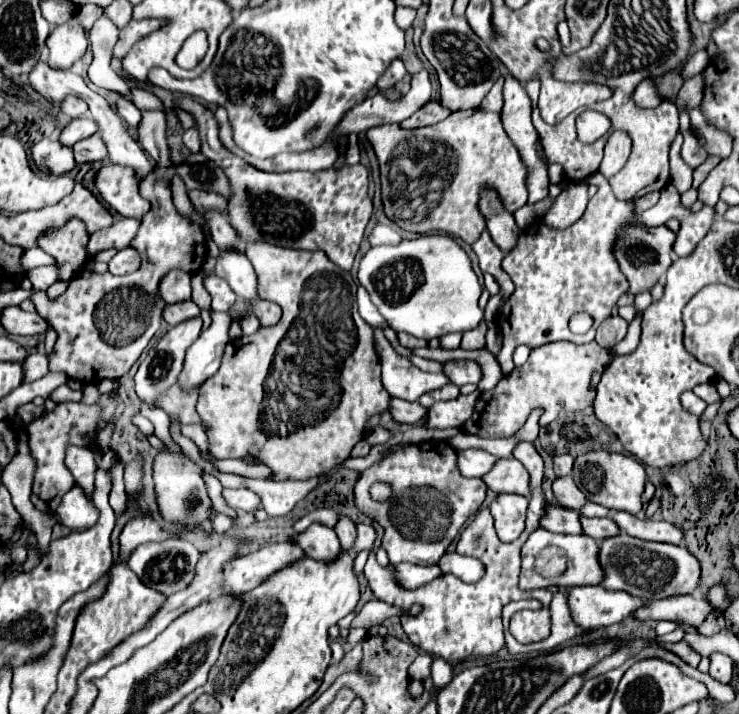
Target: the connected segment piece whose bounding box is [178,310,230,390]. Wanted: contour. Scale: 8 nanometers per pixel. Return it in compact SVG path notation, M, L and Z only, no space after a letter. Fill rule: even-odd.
M210 310L210 318L212 318L210 330L204 330L186 352L184 368L178 380L178 386L182 390L192 390L200 386L208 378L212 378L220 368L220 360L228 344L230 316L224 312Z

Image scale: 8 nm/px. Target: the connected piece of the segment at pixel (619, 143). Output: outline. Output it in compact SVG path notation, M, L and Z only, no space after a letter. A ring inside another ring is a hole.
M615 131L608 136L604 146L604 158L600 164L600 172L610 178L616 174L628 160L630 154L630 138L625 132Z

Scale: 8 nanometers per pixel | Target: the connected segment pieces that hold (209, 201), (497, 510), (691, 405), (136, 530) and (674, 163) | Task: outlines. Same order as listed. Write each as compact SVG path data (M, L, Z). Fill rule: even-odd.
M190 190L188 192L194 208L202 214L204 210L220 210L224 212L226 208L226 198L216 194L216 192L206 192L206 190Z
M498 494L498 498L490 504L496 520L496 532L502 542L512 542L522 534L526 508L528 498L520 494Z
M682 392L682 396L680 396L680 402L682 402L682 406L684 406L684 410L688 410L690 414L694 414L694 416L702 416L702 412L704 412L704 408L708 406L704 400L700 400L694 392Z
M138 516L130 520L120 534L120 560L118 562L126 562L128 556L134 552L134 548L142 542L160 542L168 538L174 538L174 532L160 528L160 524L152 520L150 516Z
M678 132L669 152L670 180L680 194L692 186L692 168L686 166L680 154L682 142L683 136Z

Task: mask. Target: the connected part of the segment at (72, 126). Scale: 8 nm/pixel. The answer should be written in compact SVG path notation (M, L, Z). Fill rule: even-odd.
M84 116L84 118L74 118L70 120L64 128L60 128L60 142L68 148L72 148L78 140L84 140L88 136L92 136L94 132L98 130L96 122L90 118L90 116Z

